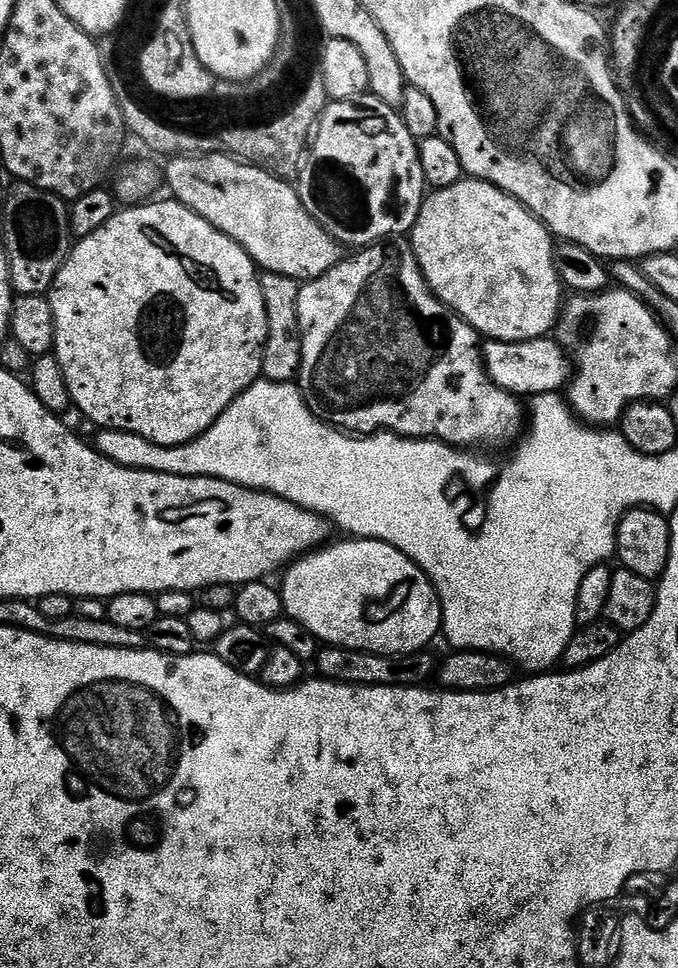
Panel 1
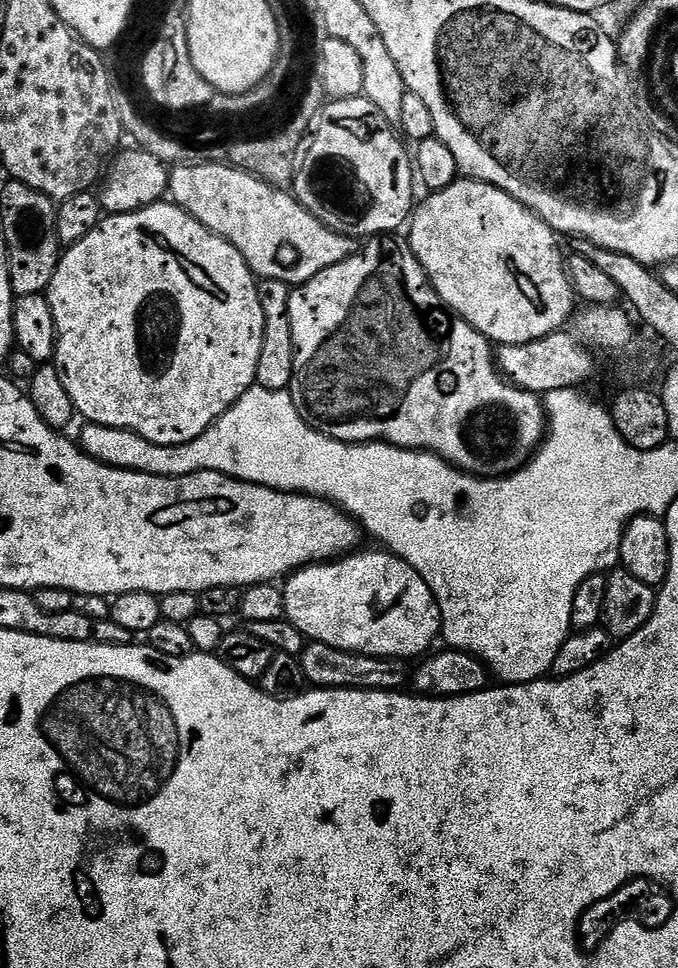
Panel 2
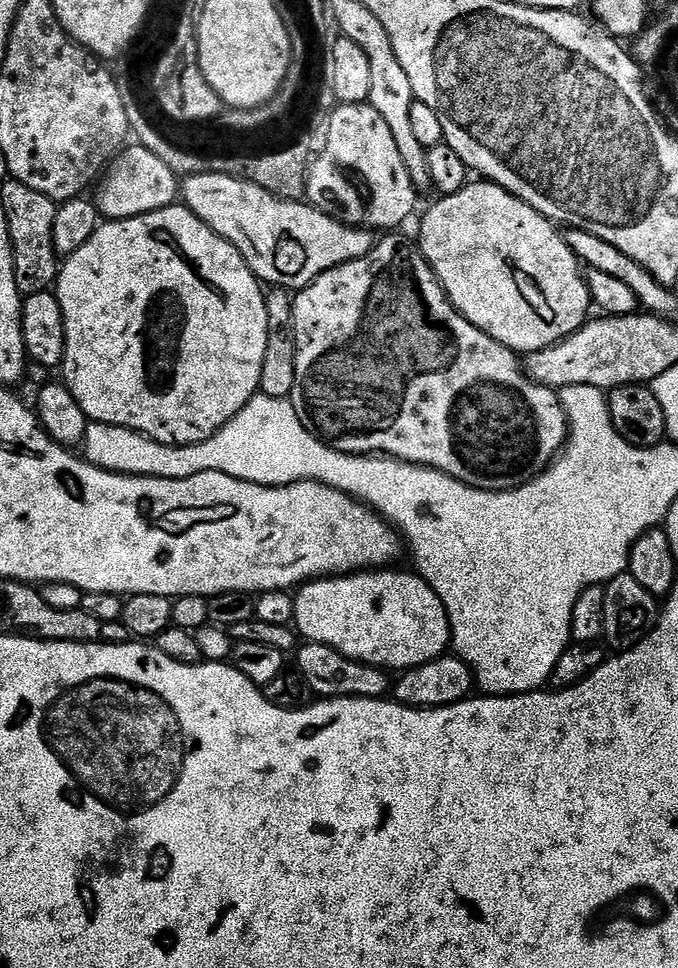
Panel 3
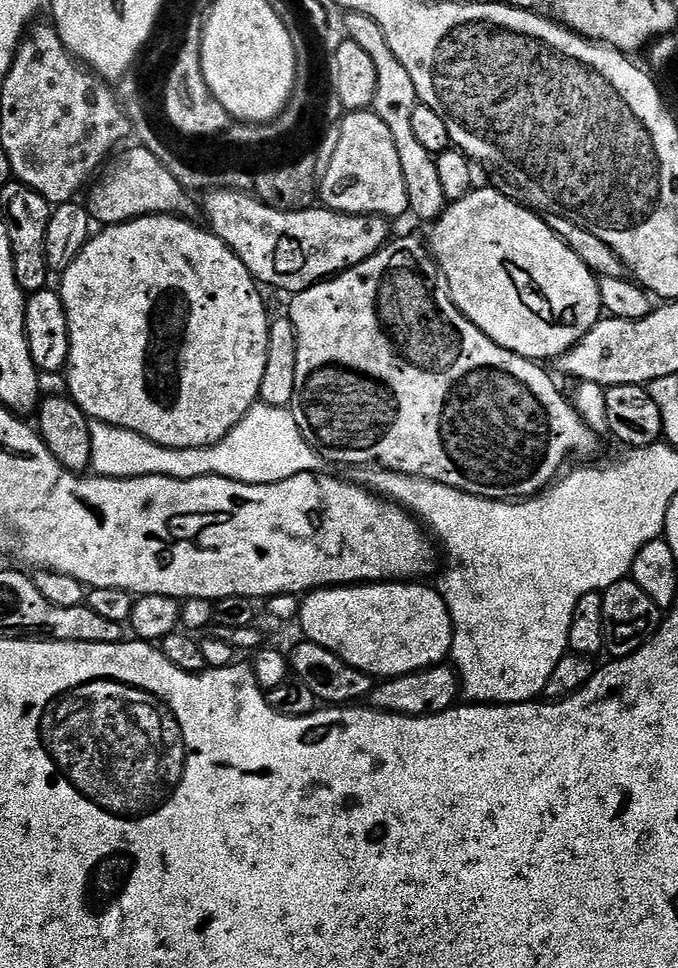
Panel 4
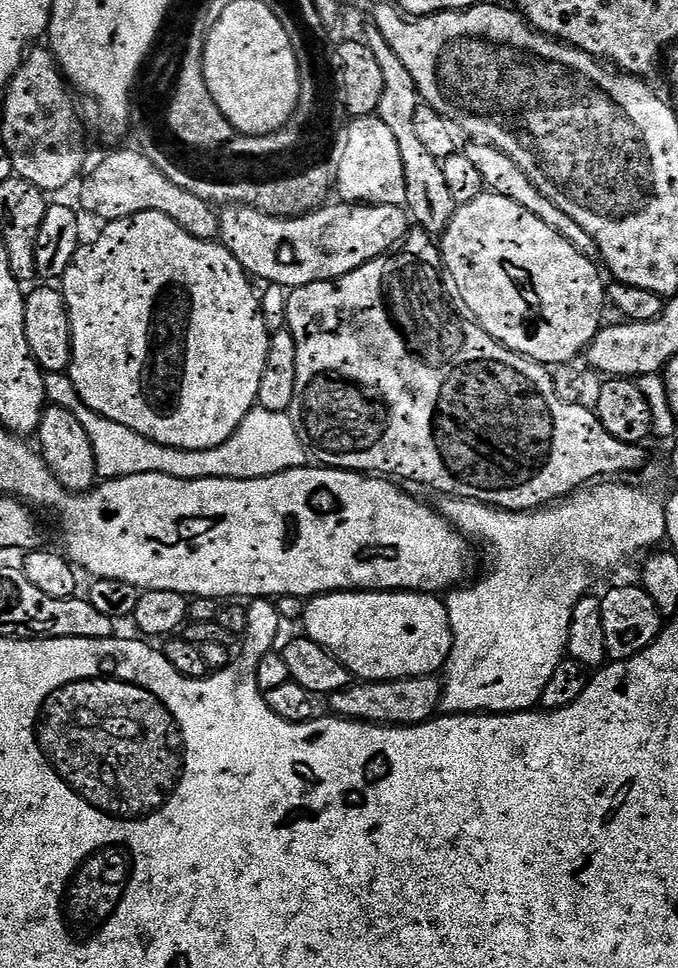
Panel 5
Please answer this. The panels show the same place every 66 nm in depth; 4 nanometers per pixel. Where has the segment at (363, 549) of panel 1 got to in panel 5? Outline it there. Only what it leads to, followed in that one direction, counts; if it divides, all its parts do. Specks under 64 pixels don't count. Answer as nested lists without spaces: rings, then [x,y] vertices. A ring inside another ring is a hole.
[[[326,592],[305,603],[302,627],[308,639],[334,654],[360,682],[431,676],[447,665],[452,649],[447,603],[427,592]]]

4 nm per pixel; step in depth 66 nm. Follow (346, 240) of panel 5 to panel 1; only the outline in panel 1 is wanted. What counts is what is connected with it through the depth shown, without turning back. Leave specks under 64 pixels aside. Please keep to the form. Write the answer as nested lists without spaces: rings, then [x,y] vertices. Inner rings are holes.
[[[212,152],[208,156],[173,156],[167,161],[168,169],[162,172],[163,179],[173,197],[180,203],[194,210],[210,226],[214,226],[222,234],[226,234],[238,246],[246,250],[246,254],[256,263],[257,269],[274,274],[286,274],[286,278],[294,278],[301,282],[317,280],[326,274],[342,259],[341,245],[336,243],[326,229],[318,226],[314,218],[302,206],[300,196],[295,187],[287,180],[280,180],[264,168],[257,168],[254,164],[245,164],[234,156],[220,156]]]

